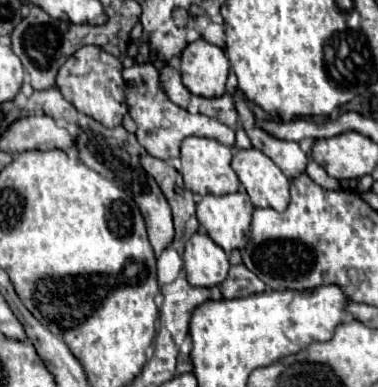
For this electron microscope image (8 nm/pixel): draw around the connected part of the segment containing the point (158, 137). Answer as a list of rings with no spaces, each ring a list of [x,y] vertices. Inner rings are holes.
[[[151,63],[145,65],[133,65],[129,69],[123,69],[125,79],[125,99],[129,107],[129,115],[137,123],[137,141],[157,159],[171,159],[179,157],[179,145],[185,137],[197,135],[197,137],[209,137],[217,139],[223,145],[235,147],[235,131],[217,119],[211,119],[207,115],[189,115],[189,111],[177,107],[163,95],[159,87],[159,69],[155,69]]]

